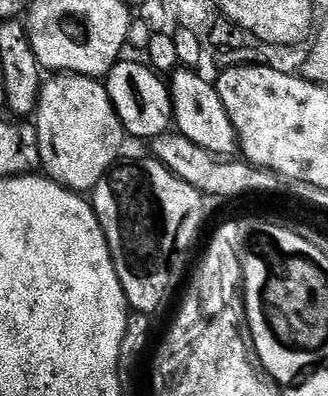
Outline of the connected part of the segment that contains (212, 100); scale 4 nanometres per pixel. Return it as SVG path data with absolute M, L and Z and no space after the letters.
M178 68L168 79L169 95L173 101L173 121L176 129L187 140L199 144L214 156L233 156L238 153L237 133L231 124L231 116L227 116L227 108L223 108L223 100L219 100L217 87L212 81L200 78L196 69Z

